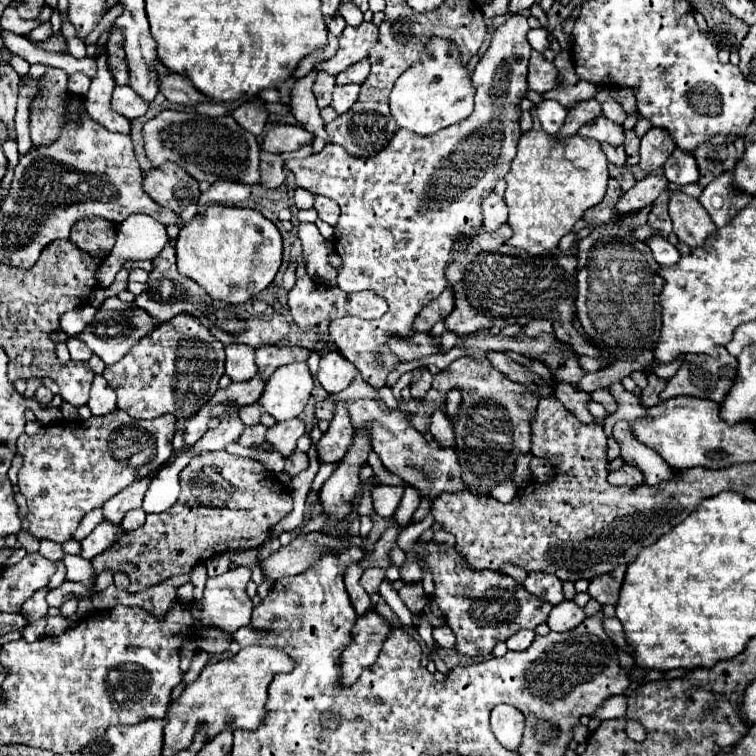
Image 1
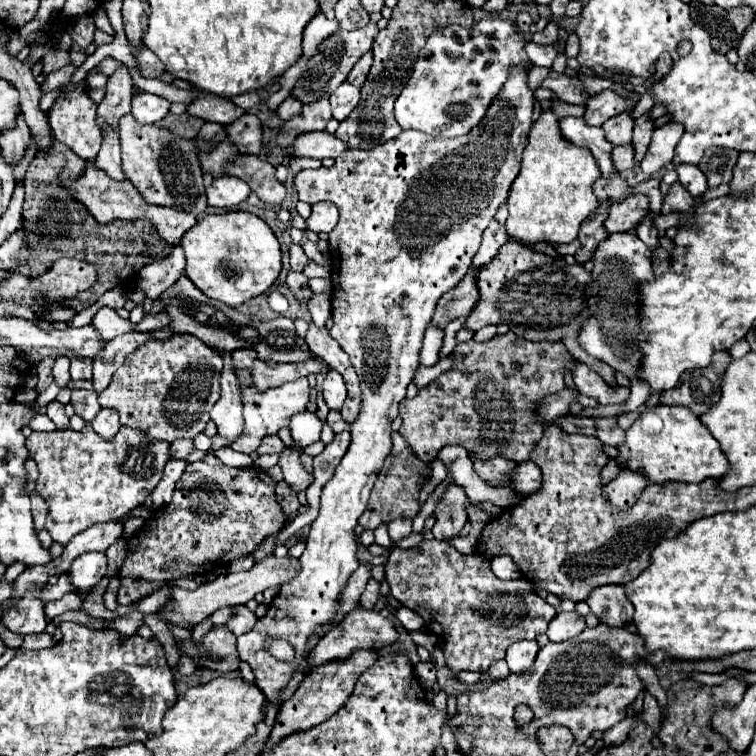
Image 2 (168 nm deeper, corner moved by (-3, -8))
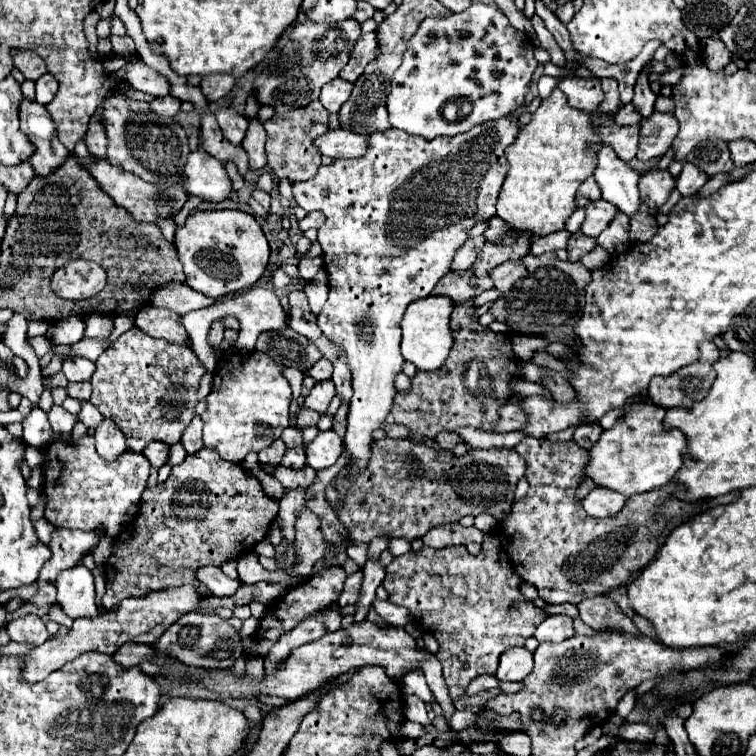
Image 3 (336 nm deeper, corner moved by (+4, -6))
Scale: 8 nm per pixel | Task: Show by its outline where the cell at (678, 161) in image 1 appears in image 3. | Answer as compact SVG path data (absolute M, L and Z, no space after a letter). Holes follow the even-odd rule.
M686 163L682 167L682 173L676 179L676 189L682 195L696 195L708 179L710 177L704 171L698 171L698 167L694 167L692 163Z

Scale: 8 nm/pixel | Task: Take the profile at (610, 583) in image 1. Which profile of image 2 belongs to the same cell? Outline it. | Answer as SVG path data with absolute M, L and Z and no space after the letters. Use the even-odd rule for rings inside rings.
M601 585L587 597L587 605L597 619L611 627L623 627L631 623L633 605L627 601L623 585Z

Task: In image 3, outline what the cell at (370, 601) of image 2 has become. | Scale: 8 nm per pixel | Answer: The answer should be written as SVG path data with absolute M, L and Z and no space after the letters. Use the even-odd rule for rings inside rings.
M360 571L348 575L348 579L346 579L346 583L344 583L344 591L342 591L338 603L340 603L342 607L344 607L344 605L354 605L356 599L358 599L358 595L360 595L360 585L362 585L362 573L360 573Z

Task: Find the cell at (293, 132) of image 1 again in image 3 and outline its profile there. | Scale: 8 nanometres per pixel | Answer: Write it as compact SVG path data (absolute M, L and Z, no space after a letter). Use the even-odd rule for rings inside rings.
M336 129L318 137L314 145L322 151L322 155L328 155L334 159L356 159L366 153L368 137L348 129Z

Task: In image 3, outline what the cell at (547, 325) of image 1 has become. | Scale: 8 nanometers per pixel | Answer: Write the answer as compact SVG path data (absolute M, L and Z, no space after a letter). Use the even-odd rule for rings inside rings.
M472 299L454 307L450 325L462 333L462 339L454 339L456 345L446 363L438 371L418 371L412 379L410 391L394 395L392 415L396 423L412 429L410 439L416 443L422 443L422 437L436 437L440 431L456 431L458 427L466 425L492 431L494 423L498 421L500 407L496 401L512 397L510 383L516 381L518 359L512 351L510 337L502 333L486 333L486 327L478 323L476 305ZM472 335L478 335L478 339L472 339Z

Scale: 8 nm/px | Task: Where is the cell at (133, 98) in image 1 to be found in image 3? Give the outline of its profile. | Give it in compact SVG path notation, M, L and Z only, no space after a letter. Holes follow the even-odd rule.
M166 95L166 97L158 97L158 99L154 99L152 103L150 103L150 107L152 107L152 111L154 113L158 113L158 115L162 115L162 117L174 117L178 111L180 111L180 99L176 99L176 97L172 97L172 95Z

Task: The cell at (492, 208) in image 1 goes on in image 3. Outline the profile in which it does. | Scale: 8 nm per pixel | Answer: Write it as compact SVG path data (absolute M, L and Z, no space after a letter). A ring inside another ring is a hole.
M482 235L480 237L474 237L474 239L466 239L466 243L456 251L454 263L450 265L450 269L452 271L464 271L464 269L468 269L476 261L478 251L484 247L484 241L486 239Z

